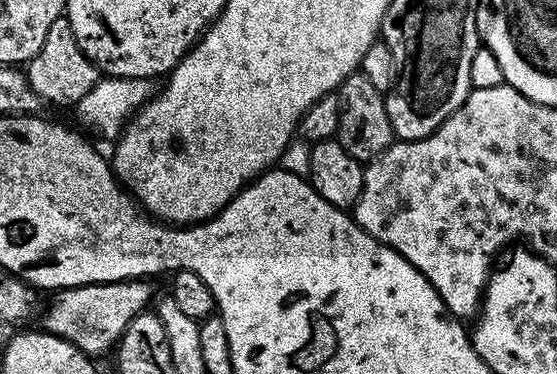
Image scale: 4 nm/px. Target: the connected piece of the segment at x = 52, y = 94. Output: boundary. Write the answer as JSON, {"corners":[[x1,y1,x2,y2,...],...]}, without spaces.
{"corners":[[67,17,51,21,51,29,43,41,43,46,24,68,24,73,42,104,54,103,57,107,69,109,76,108,77,103,83,101,83,96,95,89,99,78,97,67,89,60,87,53,79,49,79,41,75,41,75,32,72,31,71,21]]}

